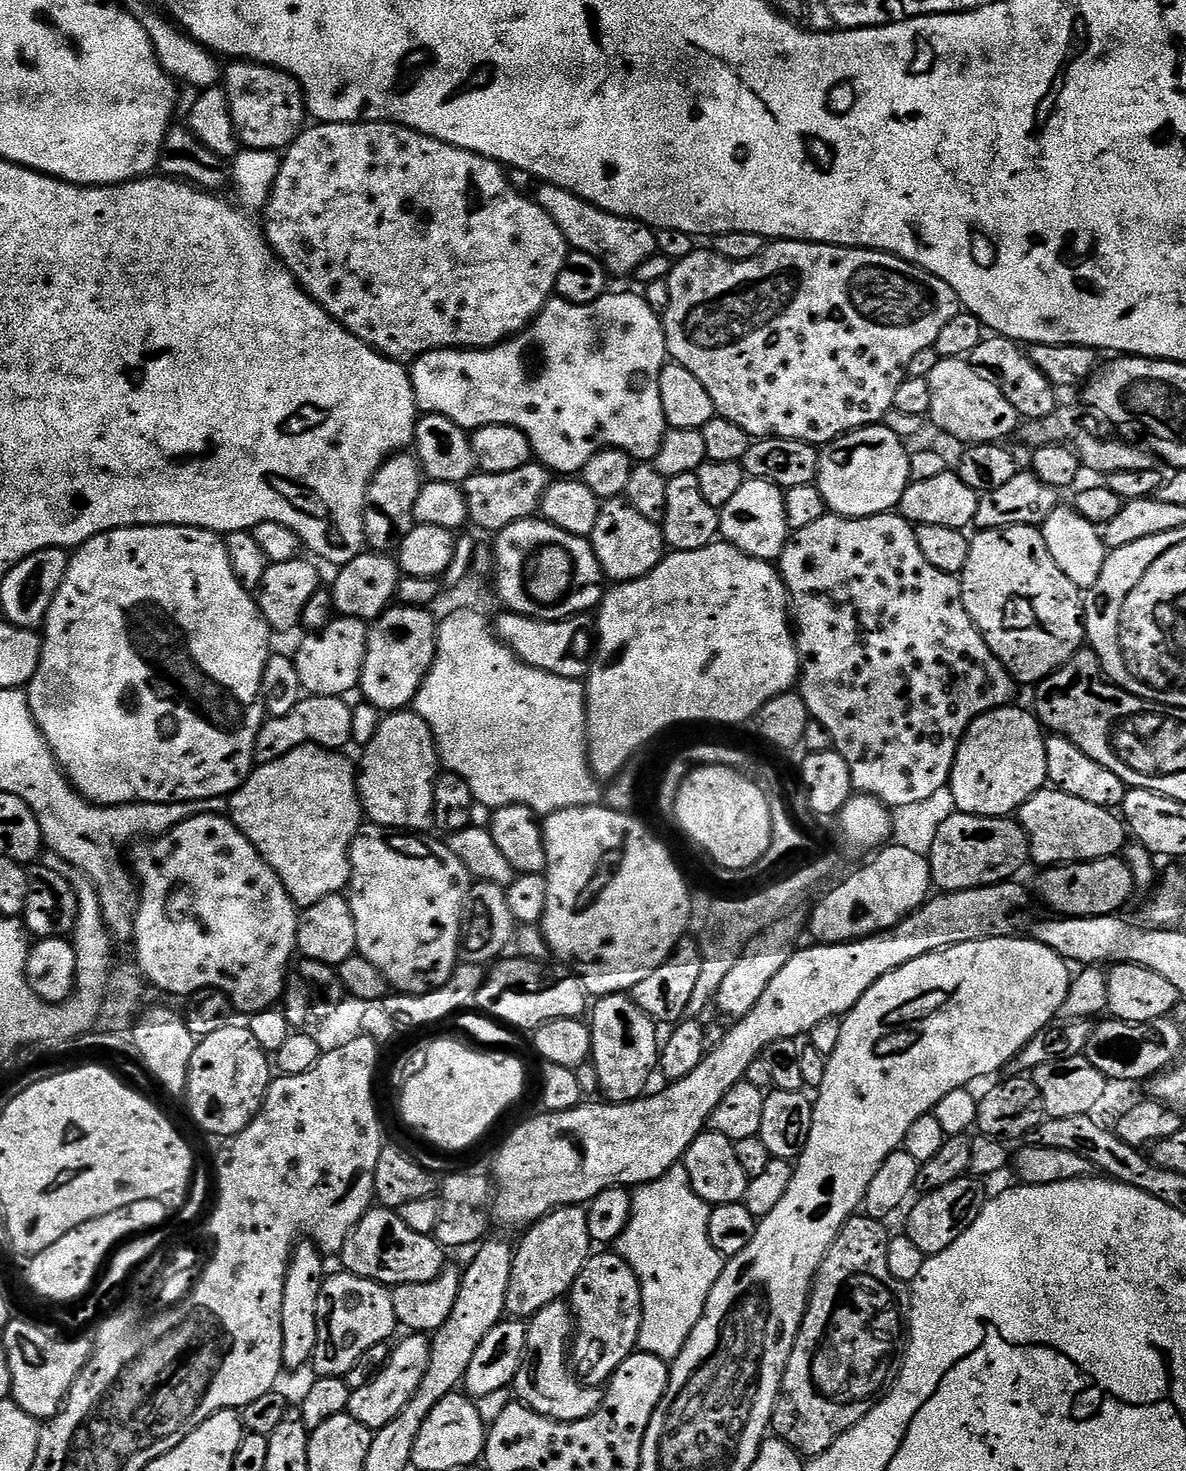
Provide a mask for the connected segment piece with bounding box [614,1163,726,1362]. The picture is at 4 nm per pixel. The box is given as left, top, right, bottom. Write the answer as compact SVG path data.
M683 1163L675 1164L666 1174L662 1174L656 1180L651 1180L649 1184L639 1185L639 1187L632 1192L632 1217L628 1220L626 1230L622 1230L622 1234L616 1240L614 1251L617 1256L621 1256L634 1270L634 1274L640 1283L640 1289L642 1290L642 1326L638 1330L639 1351L645 1352L646 1354L654 1354L658 1358L662 1358L669 1362L676 1360L678 1354L682 1354L682 1346L686 1346L686 1338L690 1338L694 1326L698 1326L698 1322L706 1310L706 1302L710 1298L710 1290L714 1290L714 1282L718 1282L718 1278L722 1274L722 1270L726 1263L725 1256L718 1250L714 1250L714 1246L710 1246L708 1223L710 1222L711 1213L712 1208L710 1205L692 1189L690 1174L685 1170Z

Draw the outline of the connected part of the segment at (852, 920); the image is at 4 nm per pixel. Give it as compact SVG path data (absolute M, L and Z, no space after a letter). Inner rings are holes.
M892 844L881 847L873 856L876 857L869 864L862 865L853 876L846 877L817 902L812 920L810 916L813 941L846 944L849 940L873 936L875 932L892 928L929 899L934 885L927 855Z

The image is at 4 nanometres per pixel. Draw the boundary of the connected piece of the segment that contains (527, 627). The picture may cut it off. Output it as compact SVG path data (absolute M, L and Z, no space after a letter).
M504 610L495 617L494 631L518 659L538 670L583 681L594 667L594 649L598 637L591 615L570 616L567 620L533 620L530 616Z

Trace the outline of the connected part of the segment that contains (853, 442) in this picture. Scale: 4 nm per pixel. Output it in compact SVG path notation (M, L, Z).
M883 423L869 424L867 428L856 428L852 432L845 432L836 440L823 445L815 485L819 488L829 513L850 516L857 520L899 509L902 494L910 483L910 453L904 446L901 433L884 427Z

